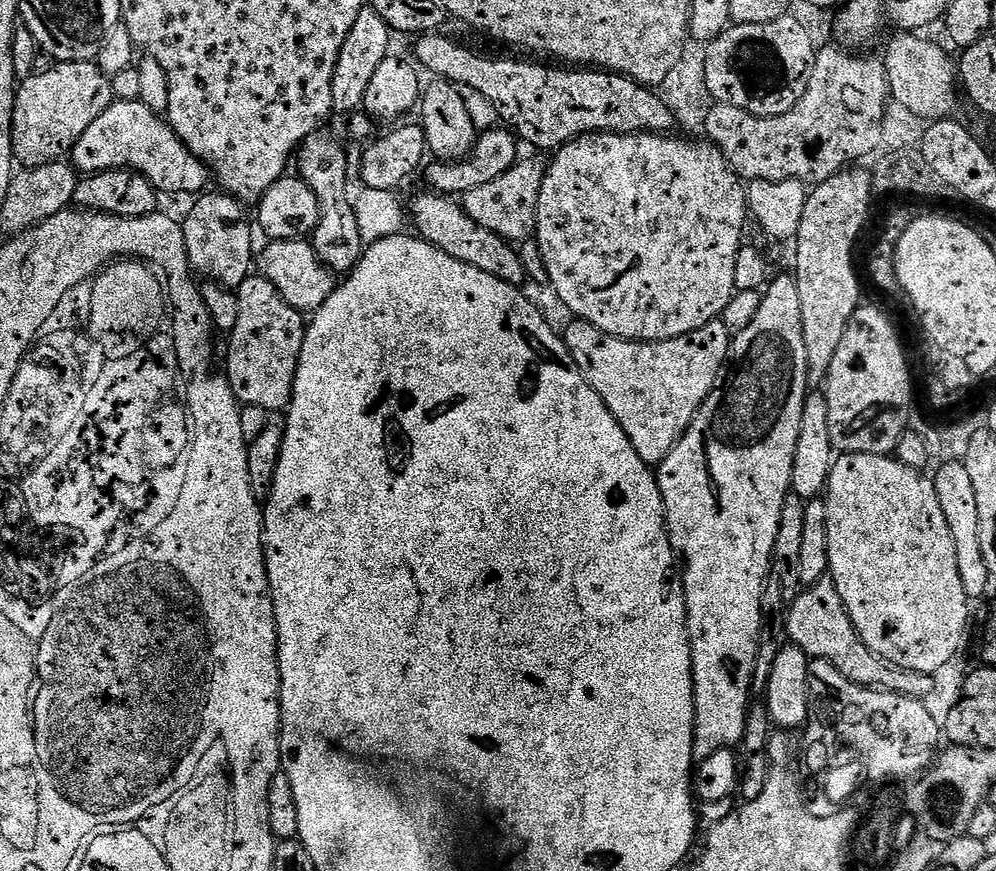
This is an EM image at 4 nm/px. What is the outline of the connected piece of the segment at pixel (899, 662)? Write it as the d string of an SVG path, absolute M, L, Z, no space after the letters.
M841 455L828 475L828 572L862 642L875 656L907 672L937 674L960 652L968 632L970 595L959 570L954 534L932 478L891 455Z

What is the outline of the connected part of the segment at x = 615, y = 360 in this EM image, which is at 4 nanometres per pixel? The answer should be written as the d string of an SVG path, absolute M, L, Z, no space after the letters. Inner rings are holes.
M579 318L571 321L568 332L563 333L564 343L572 352L577 364L586 369L586 375L594 390L606 402L606 406L614 414L614 418L622 426L622 430L630 438L634 450L650 466L664 463L685 432L693 427L696 411L704 404L704 399L712 392L720 371L724 368L724 359L728 356L728 347L734 344L733 337L728 337L728 328L723 319L717 318L706 326L688 333L687 336L673 340L623 340L617 336L606 334L606 330L598 330L590 322Z

